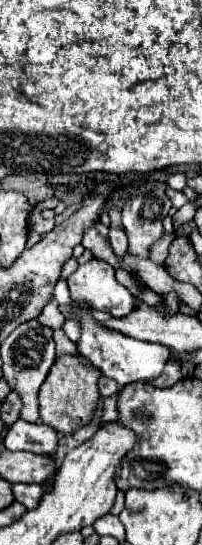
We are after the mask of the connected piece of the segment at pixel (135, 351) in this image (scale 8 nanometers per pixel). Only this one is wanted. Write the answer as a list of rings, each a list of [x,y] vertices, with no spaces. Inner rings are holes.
[[[58,279],[56,287],[54,287],[54,299],[68,307],[74,313],[74,321],[80,323],[80,341],[78,341],[78,351],[80,355],[84,355],[100,373],[104,373],[106,377],[118,381],[120,387],[134,383],[134,381],[150,381],[154,377],[158,377],[164,369],[164,363],[172,357],[170,349],[158,343],[148,343],[148,341],[138,341],[132,339],[120,331],[108,329],[104,327],[100,321],[96,321],[92,317],[92,309],[86,303],[76,303],[70,297],[70,289],[68,289],[68,281],[66,279]]]

